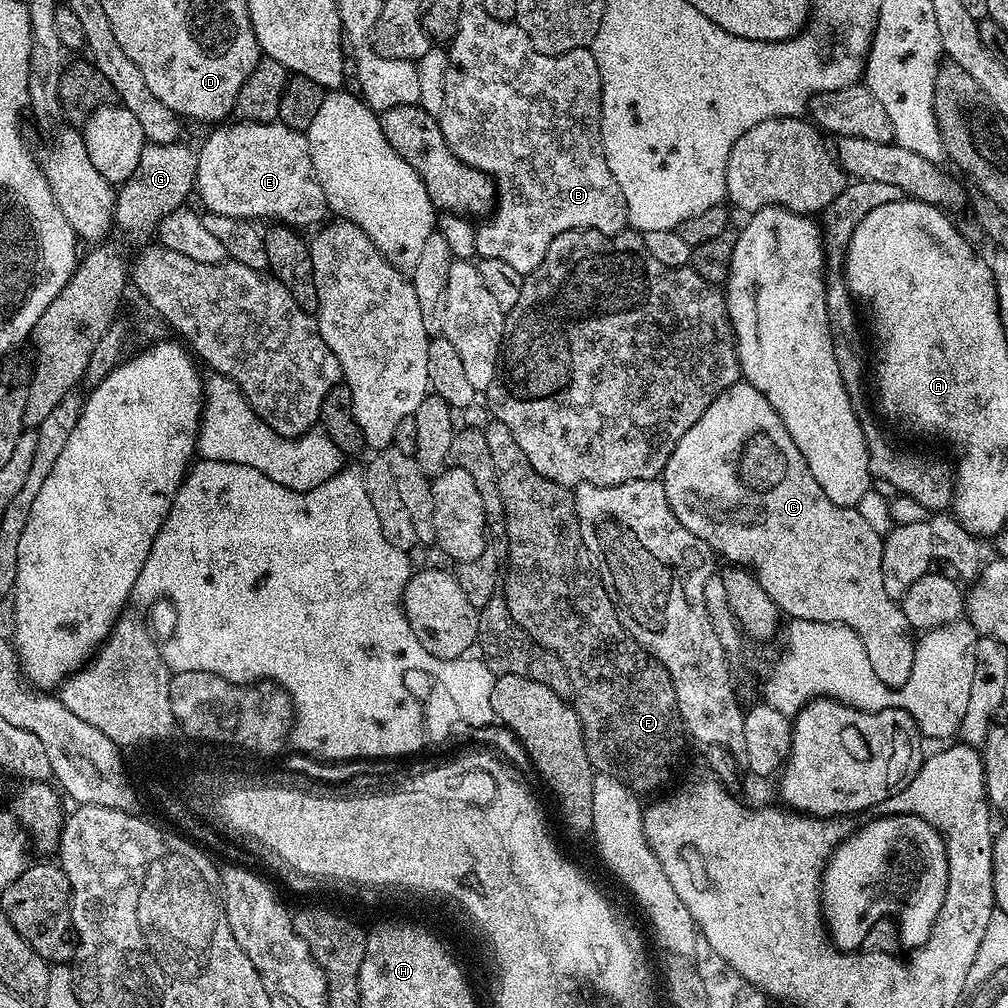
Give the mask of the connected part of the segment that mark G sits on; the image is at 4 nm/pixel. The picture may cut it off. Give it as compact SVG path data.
M184 142L174 144L145 143L142 158L138 158L138 170L130 174L130 178L119 185L116 193L116 215L114 224L124 232L133 232L136 236L144 236L147 232L155 233L163 216L169 216L174 210L185 207L184 200L194 192L196 183L196 152L188 149Z

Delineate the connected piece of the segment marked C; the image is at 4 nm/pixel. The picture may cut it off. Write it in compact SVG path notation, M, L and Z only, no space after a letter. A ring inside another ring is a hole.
M737 382L706 406L706 414L674 446L662 483L674 518L709 544L717 557L725 556L729 565L747 568L785 617L850 626L864 644L870 666L882 683L900 689L911 678L917 637L899 603L882 586L881 533L875 532L856 508L834 506L826 498L822 486L814 482L806 458L798 454L794 438L782 426L782 418L752 384Z

